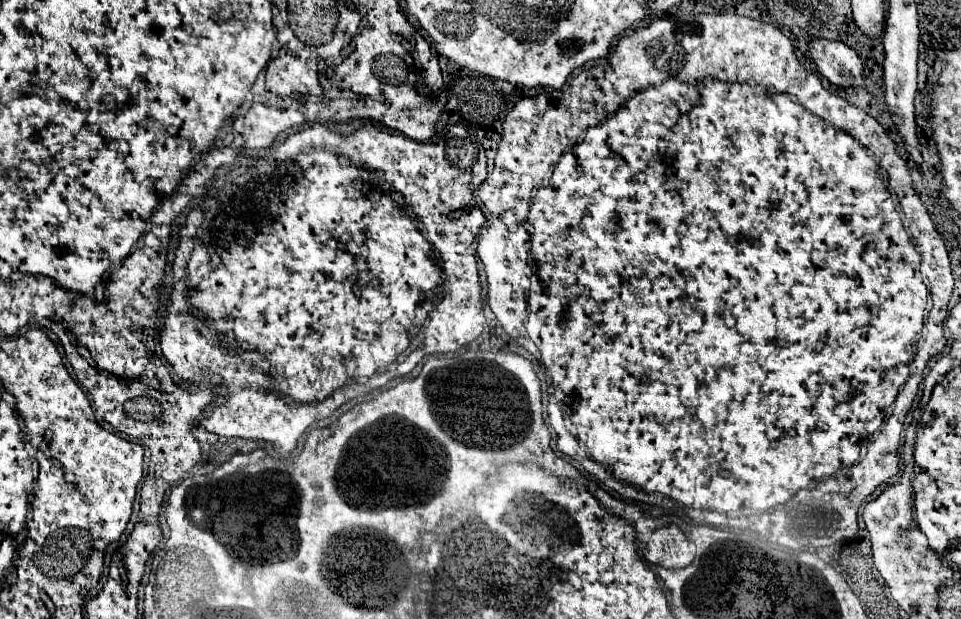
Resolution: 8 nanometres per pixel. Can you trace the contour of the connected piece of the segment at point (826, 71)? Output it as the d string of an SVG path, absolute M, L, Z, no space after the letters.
M812 40L808 58L814 60L818 72L838 88L856 88L864 84L864 64L860 56L842 42Z

